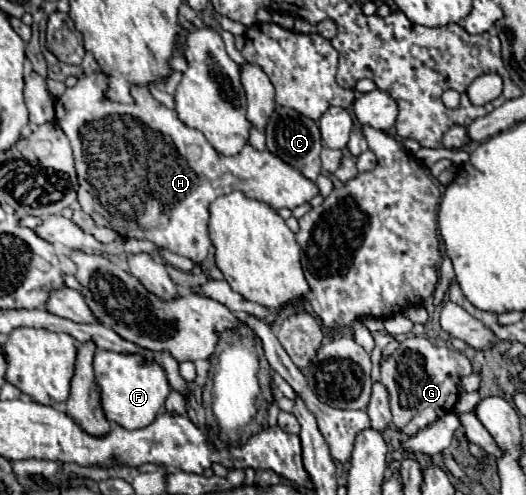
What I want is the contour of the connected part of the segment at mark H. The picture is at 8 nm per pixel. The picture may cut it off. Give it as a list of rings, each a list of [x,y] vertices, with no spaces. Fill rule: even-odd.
[[[92,73],[78,79],[78,83],[64,91],[62,97],[56,99],[56,123],[62,127],[66,137],[70,139],[70,145],[74,149],[76,157],[76,173],[78,173],[78,201],[82,205],[82,211],[88,213],[96,225],[112,227],[122,237],[136,237],[136,239],[148,239],[160,247],[170,249],[172,253],[184,255],[192,259],[194,263],[202,263],[208,257],[208,251],[212,247],[208,237],[208,205],[220,197],[222,193],[230,193],[234,189],[244,191],[252,199],[262,199],[270,203],[276,209],[288,207],[294,209],[298,205],[308,203],[312,197],[320,195],[320,189],[316,181],[306,179],[302,171],[296,167],[290,167],[286,161],[278,159],[272,151],[258,151],[252,145],[246,145],[238,155],[222,155],[218,153],[206,137],[186,127],[174,109],[164,107],[158,103],[148,87],[134,85],[130,87],[134,103],[124,105],[118,101],[108,99],[108,77],[104,73]],[[188,147],[198,147],[200,157],[188,159]],[[138,197],[144,205],[144,209],[138,211]]]

